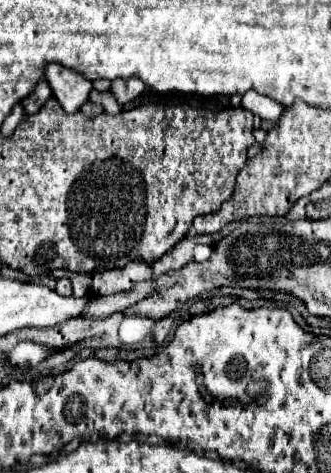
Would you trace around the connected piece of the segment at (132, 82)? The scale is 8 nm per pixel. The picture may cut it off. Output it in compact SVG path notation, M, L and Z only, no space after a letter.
M117 78L111 84L111 92L119 104L127 104L135 100L143 90L145 90L145 84L141 82L141 78L127 78L127 80Z

